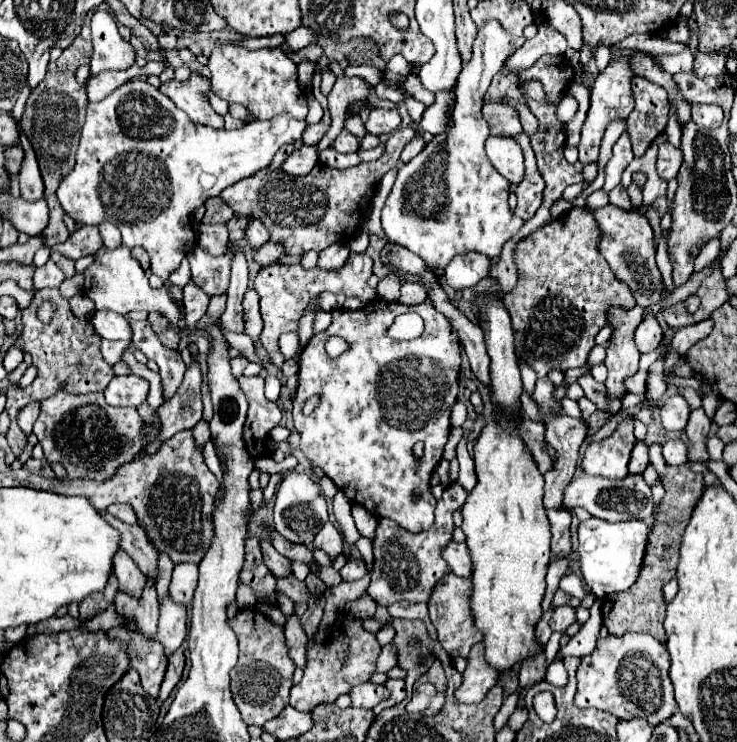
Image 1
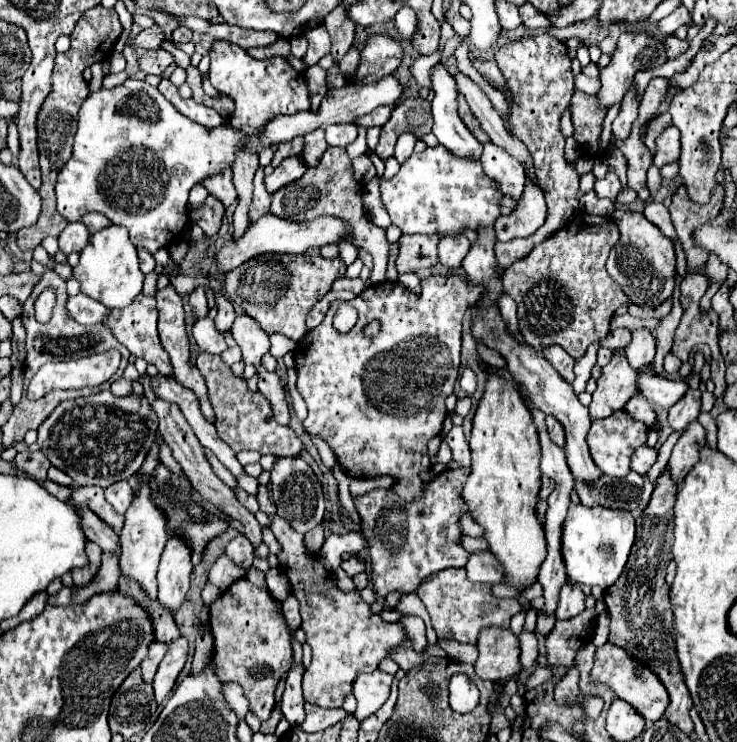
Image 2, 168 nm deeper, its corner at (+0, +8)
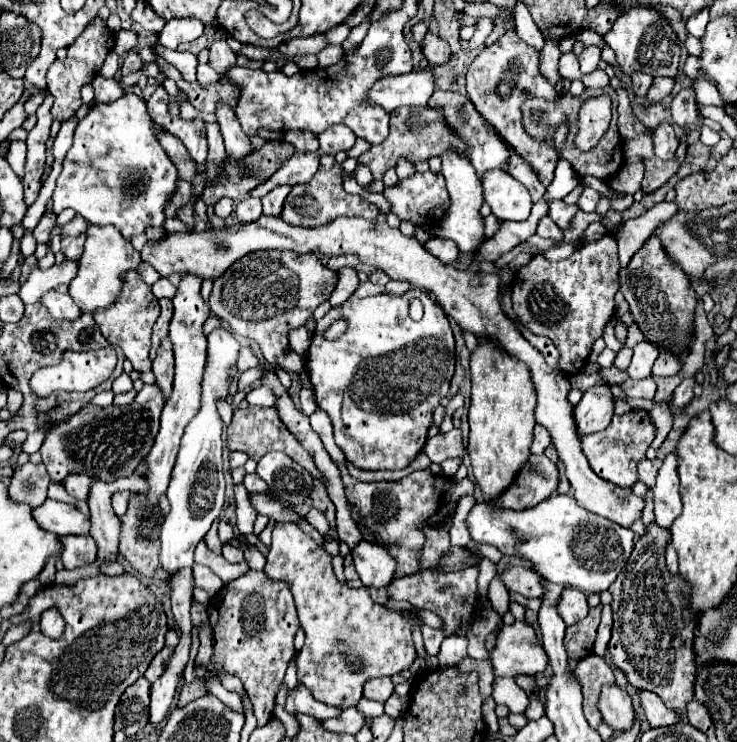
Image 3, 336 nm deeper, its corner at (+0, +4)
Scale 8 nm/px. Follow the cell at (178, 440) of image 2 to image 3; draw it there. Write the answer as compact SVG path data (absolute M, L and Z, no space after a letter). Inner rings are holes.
M170 339L162 341L162 347L158 351L158 357L154 359L152 371L156 375L156 385L164 393L164 399L168 399L172 395L172 377L174 377L174 361L172 361L172 343L170 343Z

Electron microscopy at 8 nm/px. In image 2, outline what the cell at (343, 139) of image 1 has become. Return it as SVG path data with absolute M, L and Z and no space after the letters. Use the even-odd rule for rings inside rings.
M352 123L326 127L326 141L330 147L346 147L356 139L356 135L358 135L358 129Z

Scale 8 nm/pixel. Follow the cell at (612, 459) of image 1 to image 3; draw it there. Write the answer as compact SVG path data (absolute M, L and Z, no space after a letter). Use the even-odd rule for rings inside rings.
M630 411L626 415L614 415L612 423L598 433L582 437L582 451L590 461L590 467L606 481L618 487L632 487L638 481L636 465L646 457L646 449L654 441L654 425L646 411Z

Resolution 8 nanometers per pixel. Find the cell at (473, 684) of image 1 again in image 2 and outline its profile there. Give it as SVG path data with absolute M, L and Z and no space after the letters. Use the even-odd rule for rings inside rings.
M488 627L480 631L476 675L488 681L508 681L522 671L520 641L510 629Z

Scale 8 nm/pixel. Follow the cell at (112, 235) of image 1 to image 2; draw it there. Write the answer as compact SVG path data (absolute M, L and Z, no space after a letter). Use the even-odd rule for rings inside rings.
M86 213L80 221L84 225L88 225L90 233L96 233L96 231L100 231L100 229L104 229L104 227L110 225L110 221L106 217L100 217L100 213Z

